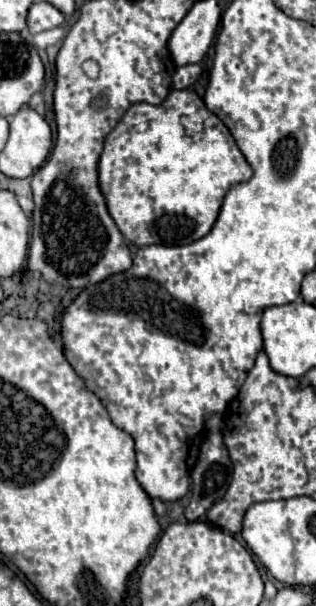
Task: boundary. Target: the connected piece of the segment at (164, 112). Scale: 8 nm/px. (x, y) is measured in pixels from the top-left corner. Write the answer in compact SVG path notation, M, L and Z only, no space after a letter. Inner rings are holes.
M172 89L168 93L168 97L160 103L160 105L150 105L150 103L134 103L126 113L124 117L118 121L118 125L106 135L104 139L104 151L98 159L98 185L100 185L100 191L106 199L106 207L108 207L108 213L110 217L114 219L114 223L118 225L120 233L134 245L142 247L142 245L188 245L188 243L194 243L198 239L202 239L210 229L212 225L216 223L218 219L218 211L222 207L222 201L228 193L230 187L238 185L238 183L244 183L252 177L252 167L248 165L248 161L244 159L244 155L240 153L232 133L226 129L226 125L214 115L210 113L206 107L204 107L204 101L196 95L196 91L192 89Z

